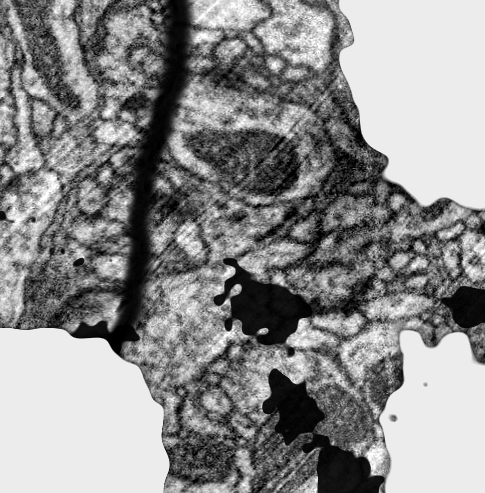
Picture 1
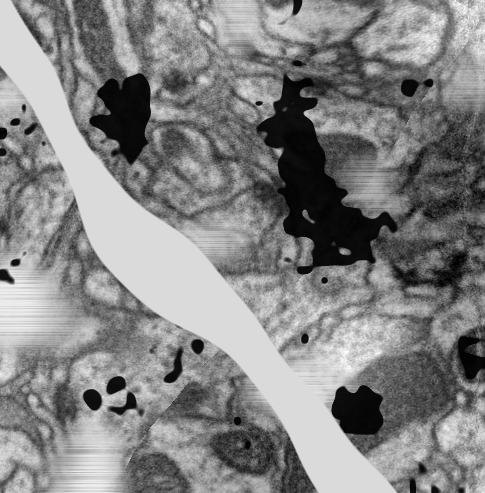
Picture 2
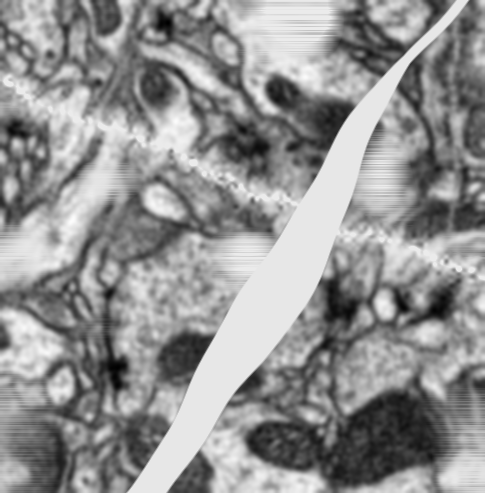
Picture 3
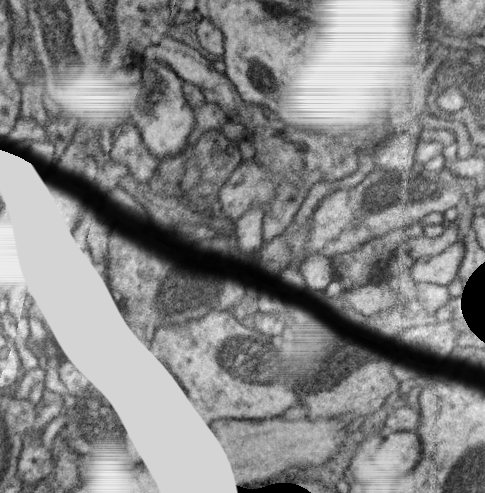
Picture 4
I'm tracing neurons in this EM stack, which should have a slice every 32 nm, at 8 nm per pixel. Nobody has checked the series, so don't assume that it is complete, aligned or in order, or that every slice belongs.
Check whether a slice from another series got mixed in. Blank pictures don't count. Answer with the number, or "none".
none

